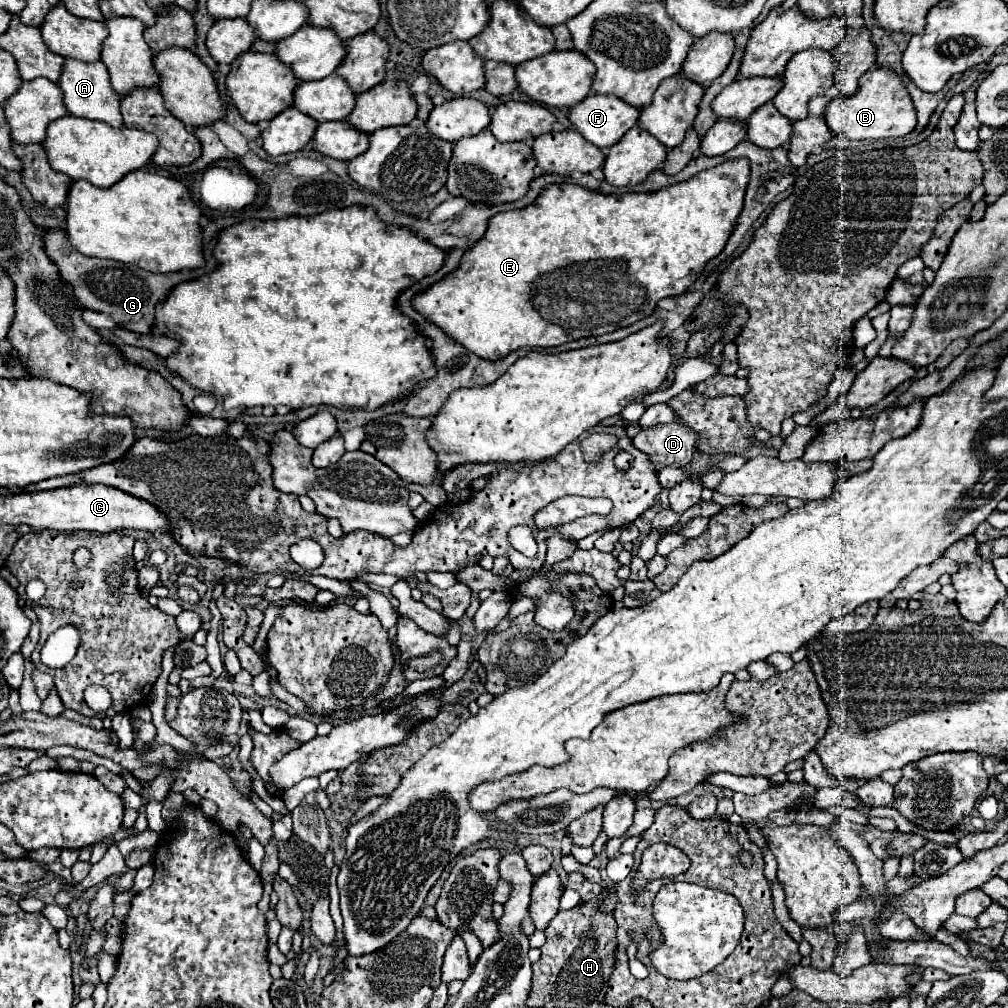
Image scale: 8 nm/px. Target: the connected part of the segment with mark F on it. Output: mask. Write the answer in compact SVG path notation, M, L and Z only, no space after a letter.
M590 94L570 108L570 122L594 146L610 148L616 144L636 122L640 112L622 102L618 96Z

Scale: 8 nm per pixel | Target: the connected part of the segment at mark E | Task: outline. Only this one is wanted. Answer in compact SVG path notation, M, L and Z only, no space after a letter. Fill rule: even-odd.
M738 158L734 162L718 164L716 168L704 170L704 172L692 176L690 180L666 186L666 188L656 190L656 192L604 196L596 190L588 190L588 188L576 186L576 184L566 184L566 182L564 184L550 184L526 208L516 208L510 212L494 214L488 222L486 234L478 240L478 244L474 244L472 248L468 248L464 252L460 266L454 272L450 272L450 276L444 276L440 282L432 284L424 292L418 292L412 298L412 306L428 322L438 324L454 342L462 344L466 350L474 352L476 356L480 356L484 360L504 358L506 354L510 354L518 348L552 348L552 346L560 346L564 342L580 340L586 336L600 336L600 334L608 334L608 332L614 332L618 328L630 326L636 320L650 316L654 312L658 300L686 292L696 282L696 278L702 274L706 262L724 250L726 240L730 236L730 230L734 230L736 218L744 206L744 190L746 190L748 180L750 180L750 164L744 158Z

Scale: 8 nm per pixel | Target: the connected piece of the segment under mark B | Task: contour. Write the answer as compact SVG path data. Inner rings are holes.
M870 68L860 78L860 88L854 96L830 100L826 106L826 124L834 134L842 134L848 140L878 140L906 136L916 126L916 114L912 100L902 84L902 80L890 68Z

